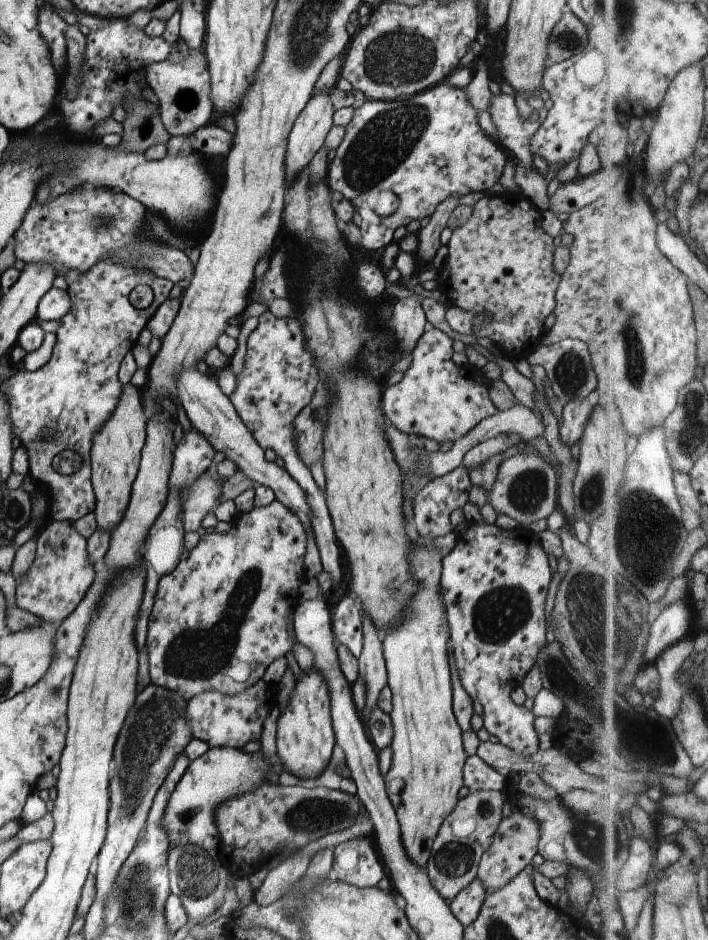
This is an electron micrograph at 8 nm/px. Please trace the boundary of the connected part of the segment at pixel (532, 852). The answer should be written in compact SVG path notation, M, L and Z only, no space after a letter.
M524 810L512 812L503 816L494 836L490 848L484 852L478 865L477 878L484 884L487 892L498 890L506 886L514 876L518 876L526 866L532 863L532 858L538 854L540 840L540 826L532 816Z

